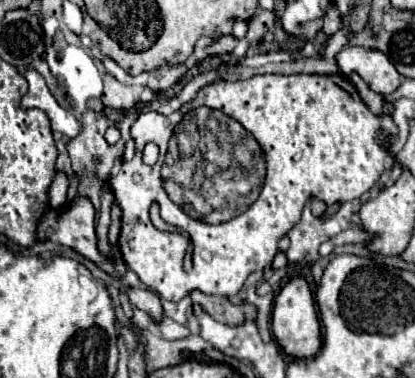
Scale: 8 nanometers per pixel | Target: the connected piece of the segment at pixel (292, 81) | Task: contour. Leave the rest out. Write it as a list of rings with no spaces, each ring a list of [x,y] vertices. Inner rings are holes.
[[[262,74],[234,82],[216,80],[204,86],[202,94],[204,106],[218,108],[238,120],[258,140],[266,154],[268,172],[264,188],[260,198],[244,214],[224,224],[210,226],[186,216],[164,192],[160,166],[180,114],[164,116],[158,112],[144,112],[132,126],[132,138],[136,142],[132,162],[124,164],[118,174],[106,180],[122,208],[118,248],[128,270],[132,270],[148,290],[174,302],[182,300],[192,290],[226,298],[238,294],[252,272],[264,270],[264,266],[272,262],[278,252],[278,240],[300,222],[308,198],[322,198],[328,206],[360,198],[378,182],[384,170],[394,166],[390,152],[376,142],[376,132],[396,132],[396,124],[386,116],[384,126],[384,120],[366,108],[344,74]],[[148,142],[160,146],[160,158],[154,166],[142,160],[142,150]],[[152,202],[160,204],[160,214],[166,224],[182,228],[190,236],[194,244],[194,266],[190,272],[182,268],[184,252],[176,252],[176,240],[182,238],[186,244],[186,236],[154,228],[148,216]]]

